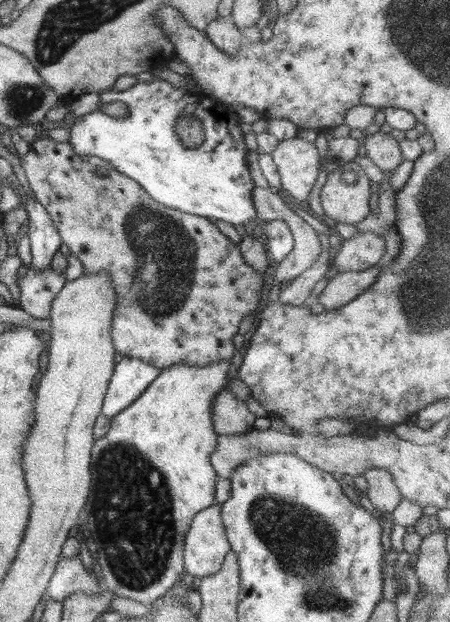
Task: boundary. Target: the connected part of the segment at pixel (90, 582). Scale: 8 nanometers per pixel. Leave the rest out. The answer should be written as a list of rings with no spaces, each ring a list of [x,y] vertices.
[[[78,556],[70,559],[61,557],[50,579],[46,596],[63,602],[74,593],[99,596],[102,588],[93,571],[89,573]]]

